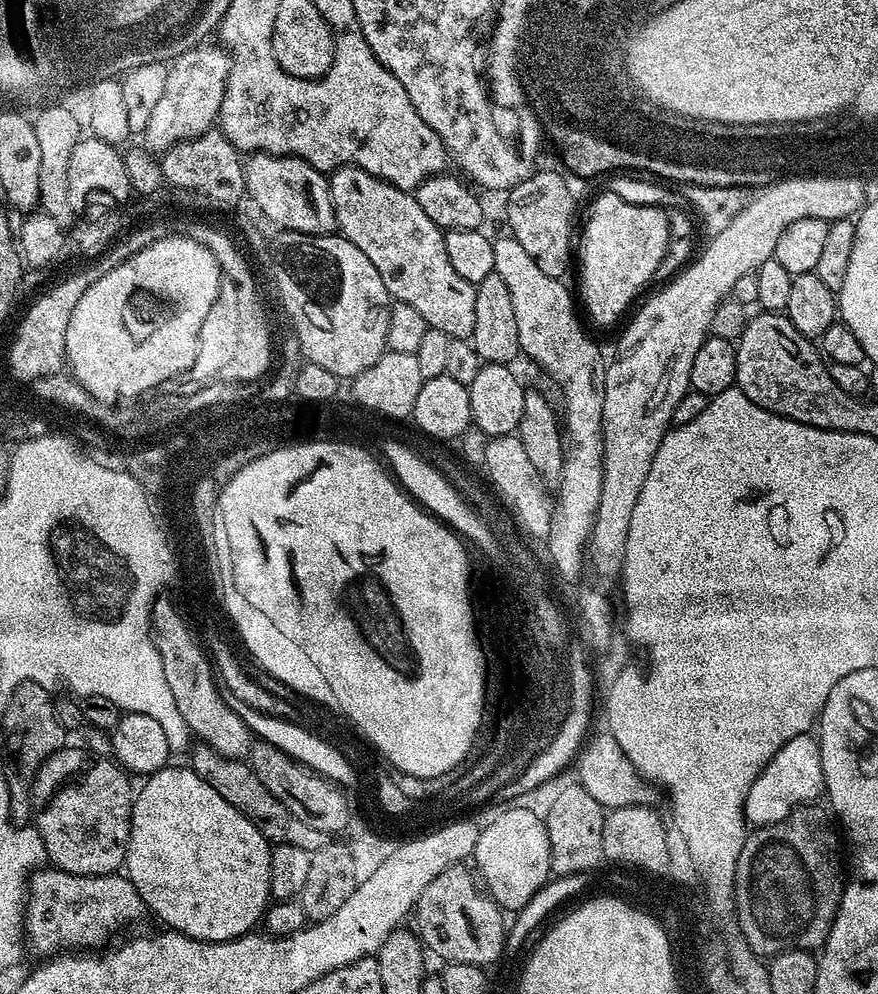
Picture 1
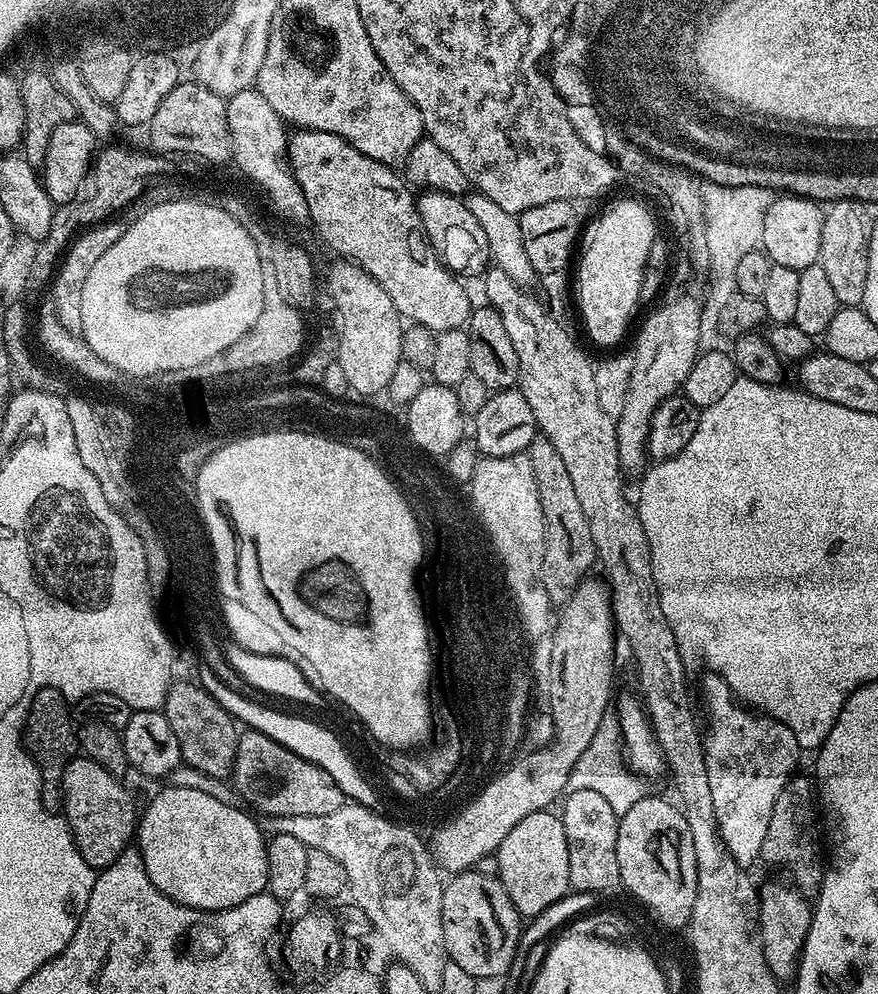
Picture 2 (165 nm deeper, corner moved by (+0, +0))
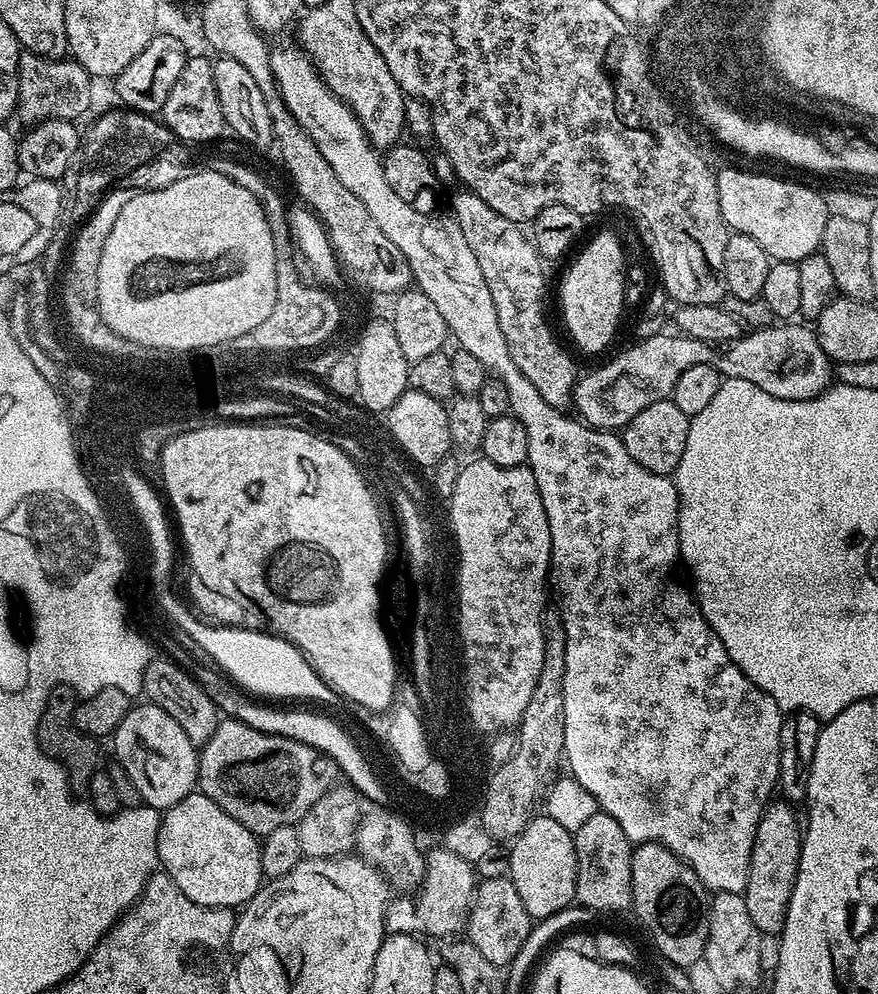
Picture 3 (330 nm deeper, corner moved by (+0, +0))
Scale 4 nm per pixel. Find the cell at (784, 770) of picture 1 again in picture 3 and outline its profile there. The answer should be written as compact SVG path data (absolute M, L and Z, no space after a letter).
M293 46L293 48L275 49L275 51L272 52L272 73L276 79L277 86L280 88L280 97L284 99L285 106L290 110L290 114L294 119L296 119L297 122L299 122L310 134L310 138L318 146L318 150L322 154L322 158L326 158L326 162L330 162L330 170L334 170L334 174L338 174L338 182L342 182L342 186L346 186L346 190L350 190L350 194L354 194L354 198L358 198L358 202L362 202L362 206L366 206L366 210L370 214L370 218L374 218L374 222L378 222L378 230L382 230L382 234L386 234L386 238L390 238L390 242L394 242L394 246L398 246L398 250L402 250L402 254L406 258L406 262L412 271L412 279L415 287L421 290L421 292L425 292L425 294L429 296L430 300L434 302L439 313L442 314L442 318L444 318L445 322L448 324L449 333L451 333L454 338L456 335L456 340L460 343L457 345L459 345L463 351L474 354L474 358L478 358L482 362L485 373L491 374L493 377L499 378L503 382L506 386L506 394L510 394L510 406L508 407L509 413L515 416L518 422L522 422L522 426L526 426L526 438L528 439L528 458L526 464L527 467L531 468L534 478L538 482L538 494L542 498L542 506L548 515L548 525L550 526L550 534L552 535L552 558L555 568L554 580L555 583L556 580L560 583L560 596L564 599L564 601L558 605L558 611L562 617L564 633L566 634L564 677L562 678L562 706L564 707L564 713L566 714L566 738L564 739L563 759L566 761L566 768L568 764L567 771L574 777L574 779L576 779L576 781L579 782L579 784L581 784L582 787L586 790L590 790L590 794L594 794L597 805L599 805L603 812L610 814L610 818L614 818L614 822L618 822L618 826L622 826L622 830L626 834L626 838L631 840L633 845L661 844L662 846L666 846L678 858L682 858L692 867L694 874L698 874L698 878L702 881L705 888L711 890L713 893L739 892L742 894L748 885L748 875L750 874L750 854L752 853L752 847L754 846L754 834L756 833L756 827L758 826L758 822L764 816L764 809L768 807L770 801L773 799L772 788L774 792L774 789L777 787L780 779L780 739L782 738L782 726L784 725L785 713L780 711L780 708L774 702L774 698L770 698L770 694L763 692L757 684L750 680L750 678L746 678L746 674L742 672L737 664L732 663L732 659L726 650L726 646L718 638L718 634L714 634L714 630L710 625L708 625L706 618L701 614L700 606L696 602L695 595L690 591L689 585L687 583L685 583L686 585L679 584L679 582L676 581L676 564L678 568L678 565L681 563L681 559L680 531L678 530L680 499L676 493L675 483L673 483L669 477L663 476L662 474L654 474L650 469L642 467L642 465L632 457L630 450L626 450L623 439L621 439L615 431L589 428L587 424L581 422L575 415L572 415L573 417L567 416L569 414L567 411L550 406L550 402L546 402L542 398L542 394L538 394L538 390L534 390L534 382L530 382L530 378L526 378L526 374L522 374L522 370L518 370L518 366L514 361L512 361L512 355L508 349L508 343L502 334L502 326L498 324L498 310L494 310L494 298L490 294L490 286L486 286L486 278L482 278L482 266L478 266L478 258L474 258L474 250L470 250L470 245L466 243L466 238L462 234L462 230L458 226L456 219L448 214L445 214L445 216L427 216L427 214L424 213L424 210L417 207L413 201L398 198L398 194L394 194L394 190L390 190L390 182L386 182L386 178L384 177L384 162L381 153L372 145L372 141L368 139L366 130L361 126L359 118L357 118L356 115L354 115L353 112L350 111L326 86L326 82L320 76L319 72L316 71L316 67L312 64L312 60L308 55L296 46Z

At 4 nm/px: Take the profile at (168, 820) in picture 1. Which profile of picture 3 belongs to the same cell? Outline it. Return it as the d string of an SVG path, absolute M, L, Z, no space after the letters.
M193 790L189 796L182 798L182 802L161 815L158 858L162 871L175 882L178 890L182 890L182 894L186 894L186 898L190 898L190 902L198 902L198 906L239 909L254 898L265 879L260 861L260 840L253 832L246 830L242 822L230 818L230 814L226 814L218 802L206 798L199 790Z

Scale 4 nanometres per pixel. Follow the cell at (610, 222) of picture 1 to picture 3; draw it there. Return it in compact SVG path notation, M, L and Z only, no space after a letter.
M600 232L580 253L575 253L576 261L564 272L564 277L560 280L560 312L564 315L564 324L568 327L568 332L572 335L572 340L584 352L600 352L616 336L616 327L620 324L620 315L624 312L624 288L626 289L626 261L624 262L624 248L620 245L620 240L612 232Z

